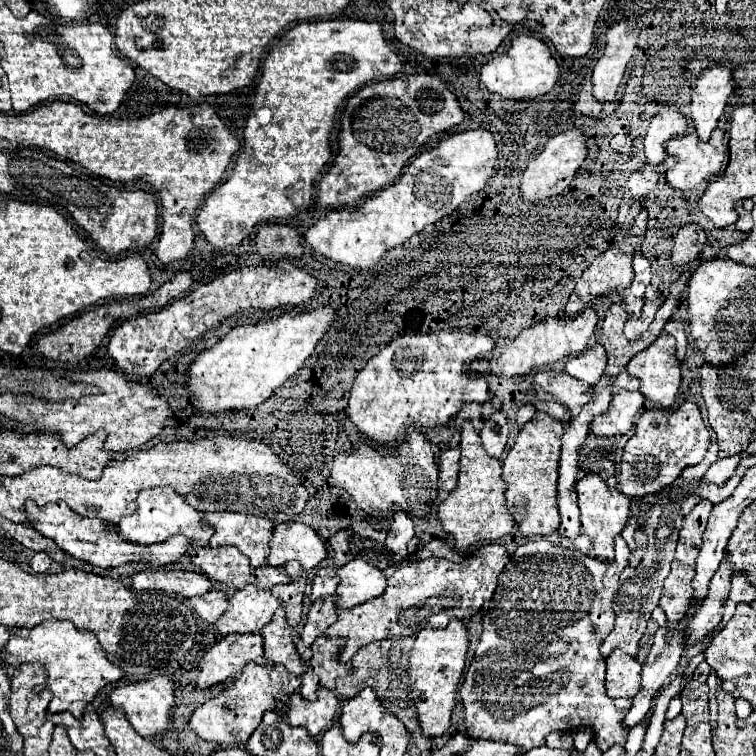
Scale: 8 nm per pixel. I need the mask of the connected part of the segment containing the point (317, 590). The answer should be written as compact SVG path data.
M324 564L316 576L314 576L314 584L312 584L312 594L310 600L314 602L316 598L324 598L334 594L334 588L338 586L338 576L336 576L338 566L336 564Z

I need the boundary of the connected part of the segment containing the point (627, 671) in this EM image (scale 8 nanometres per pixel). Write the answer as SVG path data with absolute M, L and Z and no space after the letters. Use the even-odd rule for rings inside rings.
M614 650L606 658L606 694L610 698L634 698L640 688L640 662L624 650Z

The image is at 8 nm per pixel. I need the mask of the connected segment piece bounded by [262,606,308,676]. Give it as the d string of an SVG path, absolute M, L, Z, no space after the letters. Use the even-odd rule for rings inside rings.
M280 606L274 614L274 618L262 628L264 636L264 656L274 662L286 666L292 674L300 676L308 670L308 664L300 658L294 640L298 638L296 630L286 622L286 612Z

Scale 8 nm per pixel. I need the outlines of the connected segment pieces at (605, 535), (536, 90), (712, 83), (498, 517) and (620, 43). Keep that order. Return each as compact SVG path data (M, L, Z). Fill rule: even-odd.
M586 474L576 482L576 494L578 494L578 506L580 506L580 520L582 520L582 532L590 538L594 546L594 556L602 560L614 558L614 538L624 530L628 516L630 516L630 500L618 492L616 488L610 488L598 474Z
M516 36L512 44L502 52L492 56L480 70L480 82L502 98L512 100L530 100L542 94L548 94L558 80L558 64L550 54L550 48L534 36Z
M710 66L700 72L692 90L692 124L700 140L708 140L722 116L728 96L734 92L732 70L726 66Z
M470 422L462 424L460 430L460 472L458 484L438 506L438 518L448 534L456 538L458 548L468 548L480 540L498 540L514 528L514 516L510 516L504 500L506 484L502 480L502 462L488 456L478 432Z
M634 20L614 22L606 32L606 50L596 62L592 72L594 98L600 102L612 102L622 82L624 70L638 40L638 24Z

